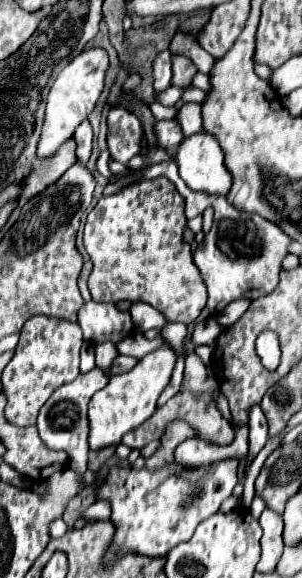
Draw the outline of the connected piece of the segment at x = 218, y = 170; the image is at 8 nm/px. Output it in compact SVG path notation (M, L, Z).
M207 131L187 137L179 145L175 161L179 165L181 179L189 189L217 197L229 195L233 185L231 173L223 165L223 151L219 149L219 143L207 135Z

